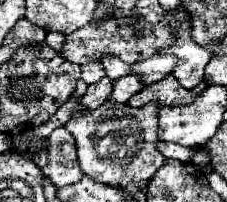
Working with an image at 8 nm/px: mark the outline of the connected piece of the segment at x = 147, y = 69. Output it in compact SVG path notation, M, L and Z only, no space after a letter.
M156 54L156 56L152 56L152 58L144 60L144 62L132 64L132 74L140 76L142 82L146 86L150 86L150 84L162 80L164 76L168 76L172 72L174 62L176 60L172 58L172 54L164 54L164 56L162 54Z

